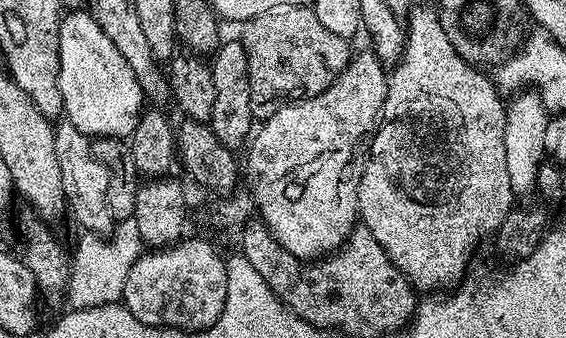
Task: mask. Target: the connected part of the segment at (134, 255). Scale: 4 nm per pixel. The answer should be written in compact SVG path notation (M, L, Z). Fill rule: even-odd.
M122 219L115 225L109 237L98 234L85 232L81 234L81 238L77 242L77 246L72 255L71 274L68 278L65 297L68 298L68 307L70 309L80 310L81 308L97 308L104 307L105 304L117 304L122 301L125 288L126 277L129 276L129 270L143 253L145 243L140 236L140 229L134 219Z

